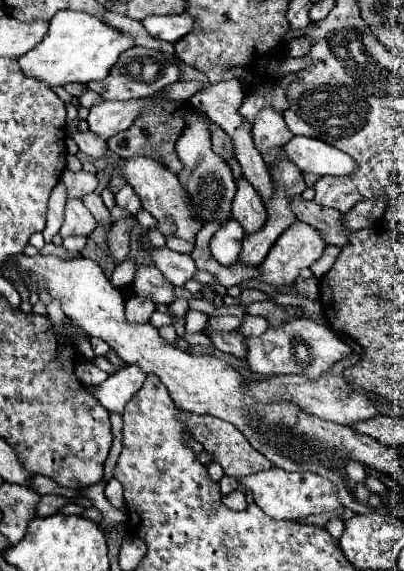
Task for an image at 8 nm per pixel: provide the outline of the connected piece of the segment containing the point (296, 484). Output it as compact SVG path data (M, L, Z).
M273 466L267 472L243 476L241 484L253 492L255 504L267 516L271 516L275 520L297 520L297 518L305 518L309 514L325 514L325 512L343 508L343 506L339 506L333 484L323 480L317 474L311 474L311 472L303 472L303 474L301 472L285 472L285 470Z

